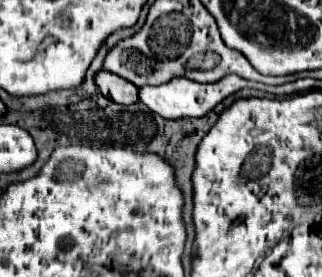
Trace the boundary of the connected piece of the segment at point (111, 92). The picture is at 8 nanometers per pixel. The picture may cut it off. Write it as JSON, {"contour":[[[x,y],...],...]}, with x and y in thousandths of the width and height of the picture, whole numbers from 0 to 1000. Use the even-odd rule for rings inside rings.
{"contour":[[[307,253],[295,267],[295,303],[326,354],[339,354],[363,375],[419,375],[432,361],[425,310],[413,310],[407,296],[394,296],[382,282],[363,282],[363,267],[339,267],[332,253]]]}

